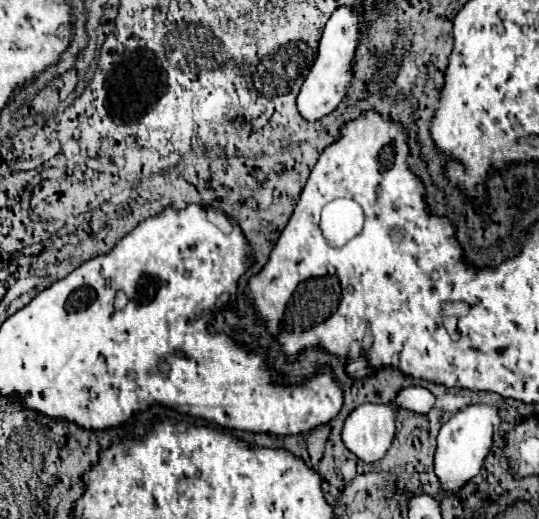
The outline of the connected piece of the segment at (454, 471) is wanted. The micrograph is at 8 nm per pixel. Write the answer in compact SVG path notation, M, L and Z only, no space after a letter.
M472 404L456 412L438 434L438 448L434 456L436 476L440 478L442 490L456 492L472 476L476 476L484 463L484 458L492 446L492 430L496 424L496 408L490 404Z

